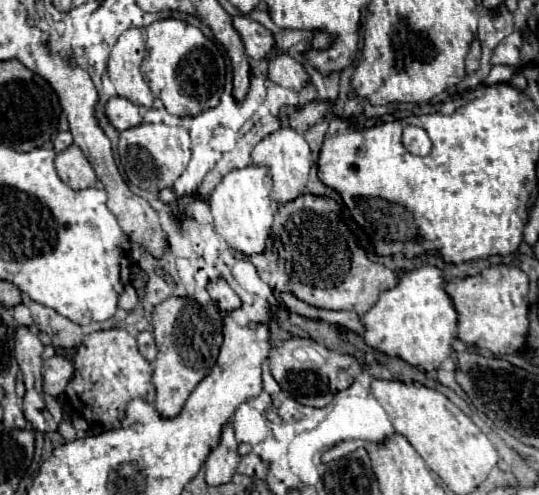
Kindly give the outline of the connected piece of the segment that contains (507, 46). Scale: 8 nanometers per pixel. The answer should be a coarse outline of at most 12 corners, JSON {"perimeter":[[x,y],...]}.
{"perimeter":[[523,32],[505,36],[493,50],[491,64],[519,66]]}

